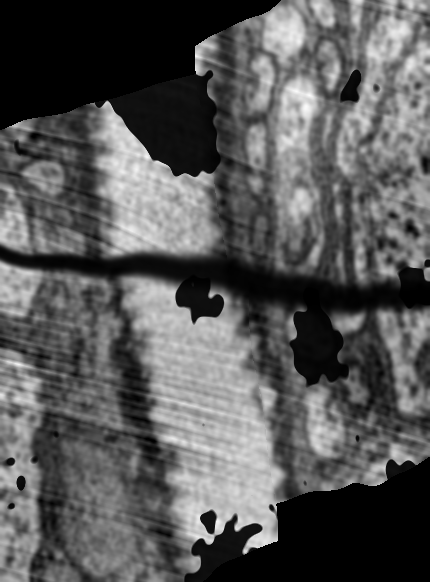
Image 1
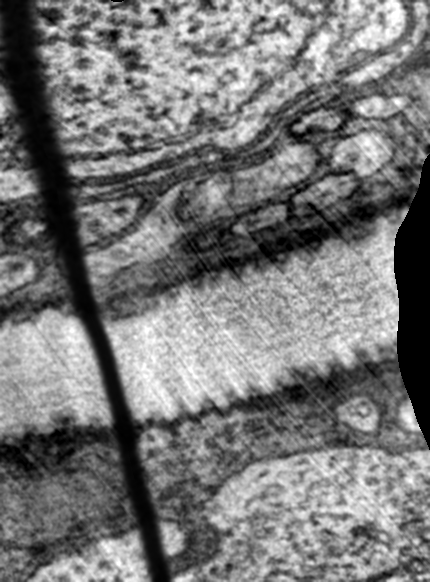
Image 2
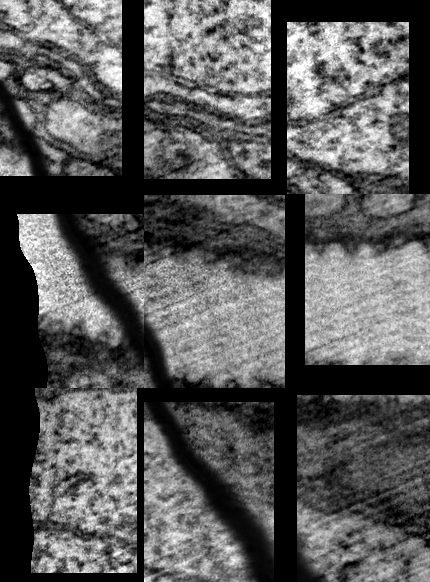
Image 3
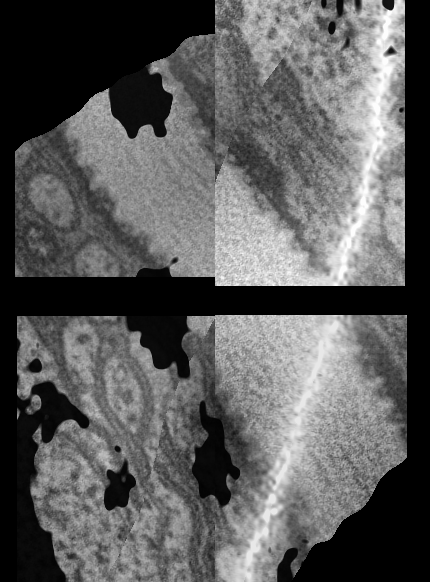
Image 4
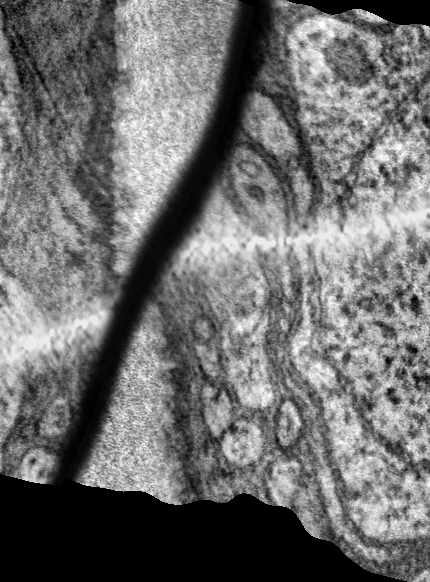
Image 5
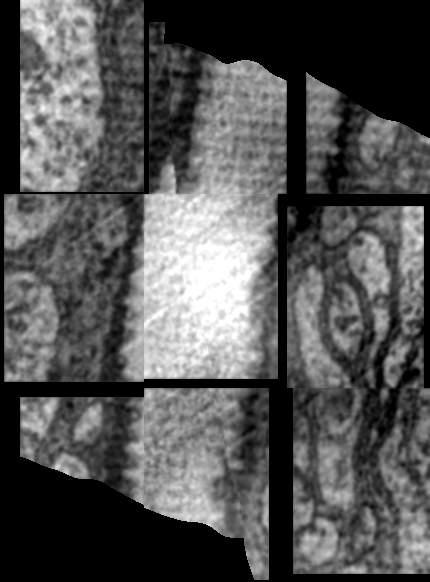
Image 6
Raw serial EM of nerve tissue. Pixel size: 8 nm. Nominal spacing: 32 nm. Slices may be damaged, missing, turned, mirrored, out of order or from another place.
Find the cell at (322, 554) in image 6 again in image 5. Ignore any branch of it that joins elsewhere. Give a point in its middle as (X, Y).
(241, 444)

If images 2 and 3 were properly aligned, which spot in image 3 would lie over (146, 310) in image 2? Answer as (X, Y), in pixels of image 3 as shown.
(241, 273)

